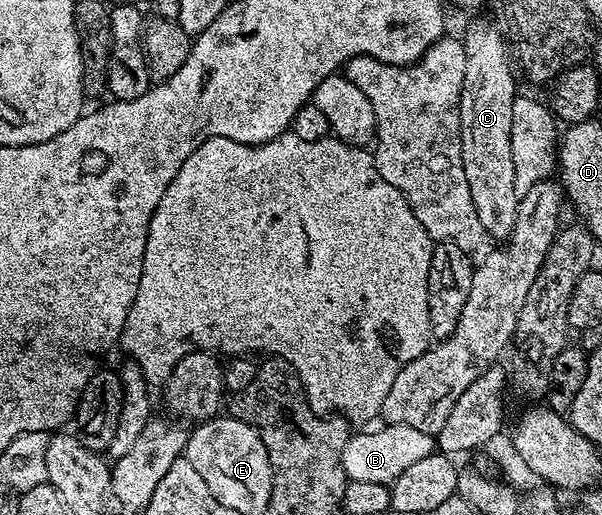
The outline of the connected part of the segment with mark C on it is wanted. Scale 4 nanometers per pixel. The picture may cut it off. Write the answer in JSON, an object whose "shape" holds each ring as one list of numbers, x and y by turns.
{"shape":[[476,23,469,29,465,35,462,35,464,44,464,52,466,53,466,77,462,79,462,97,460,98,460,140,462,141,462,169,466,169,466,181,470,181,470,198,474,201,474,209,478,213,478,221,482,221,482,229,485,236,489,240,500,239,496,241,507,241,510,233,514,229,514,221,518,217,518,205,520,204,520,196,516,193,514,185,514,153,510,149,510,137,512,136,512,109,514,101,518,98,516,91,516,77,512,73,514,71,514,63,508,60,508,47,504,44,504,39,500,36,500,31,492,23]]}

